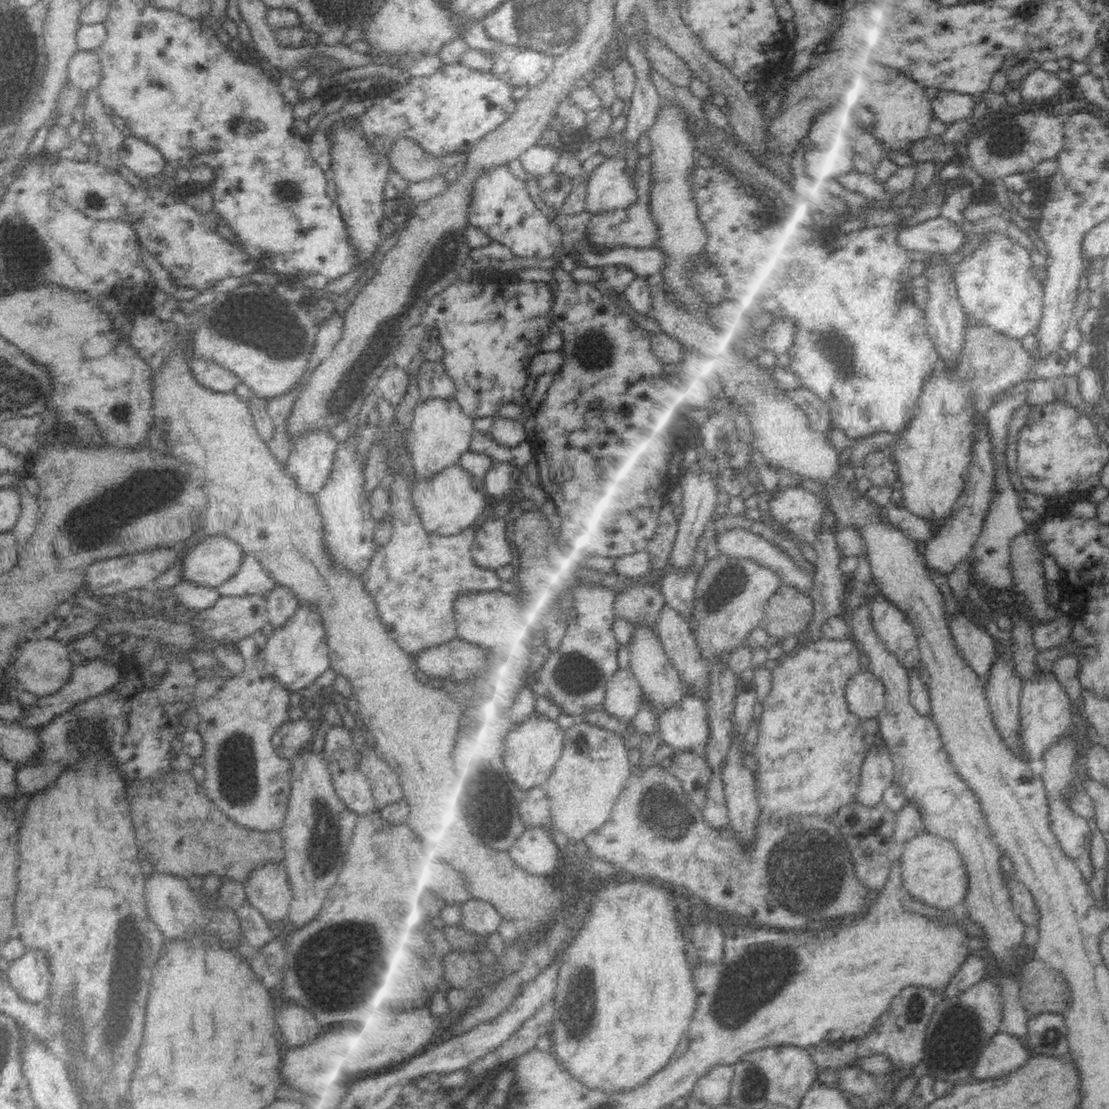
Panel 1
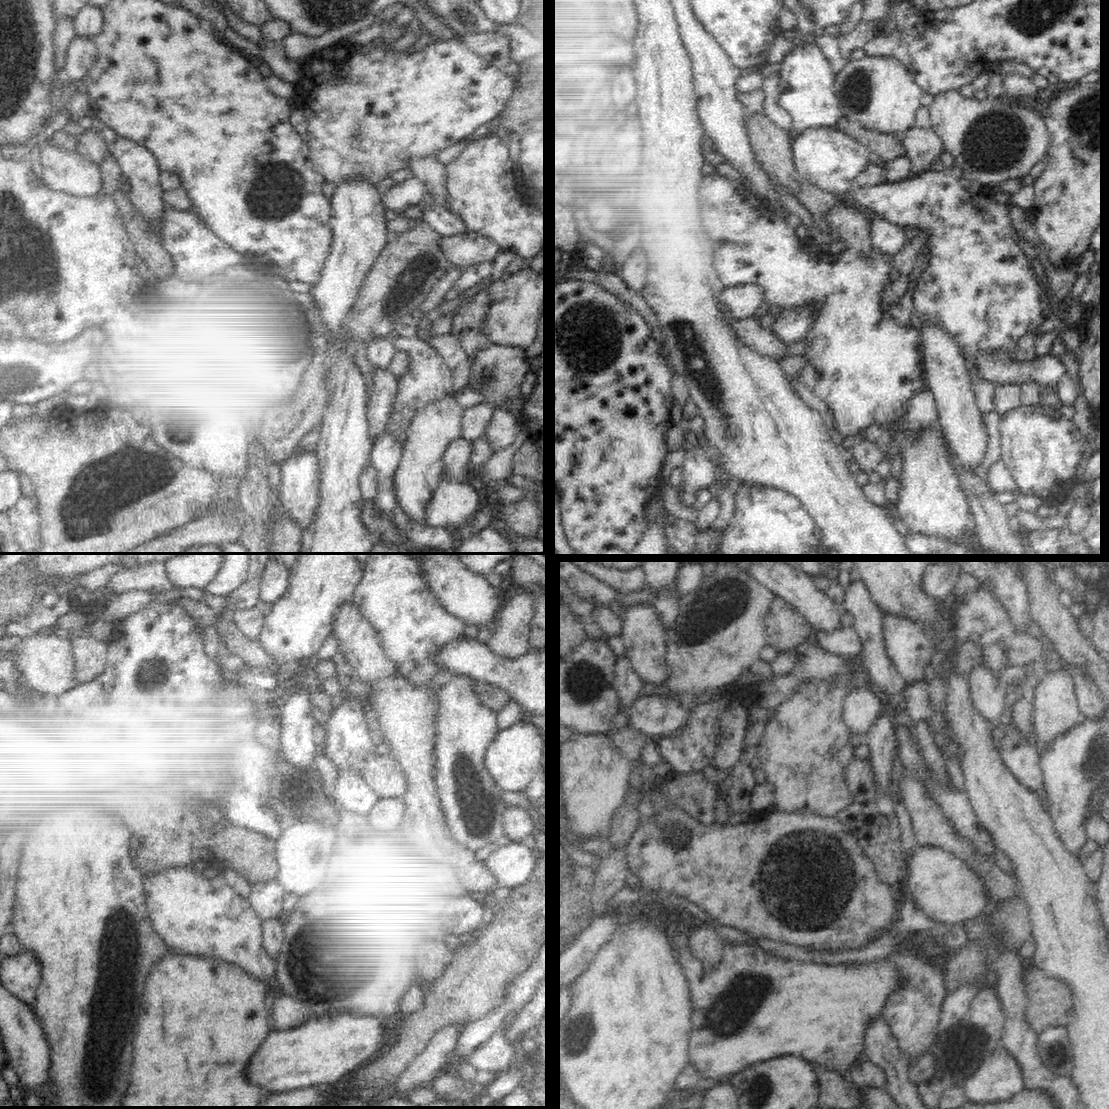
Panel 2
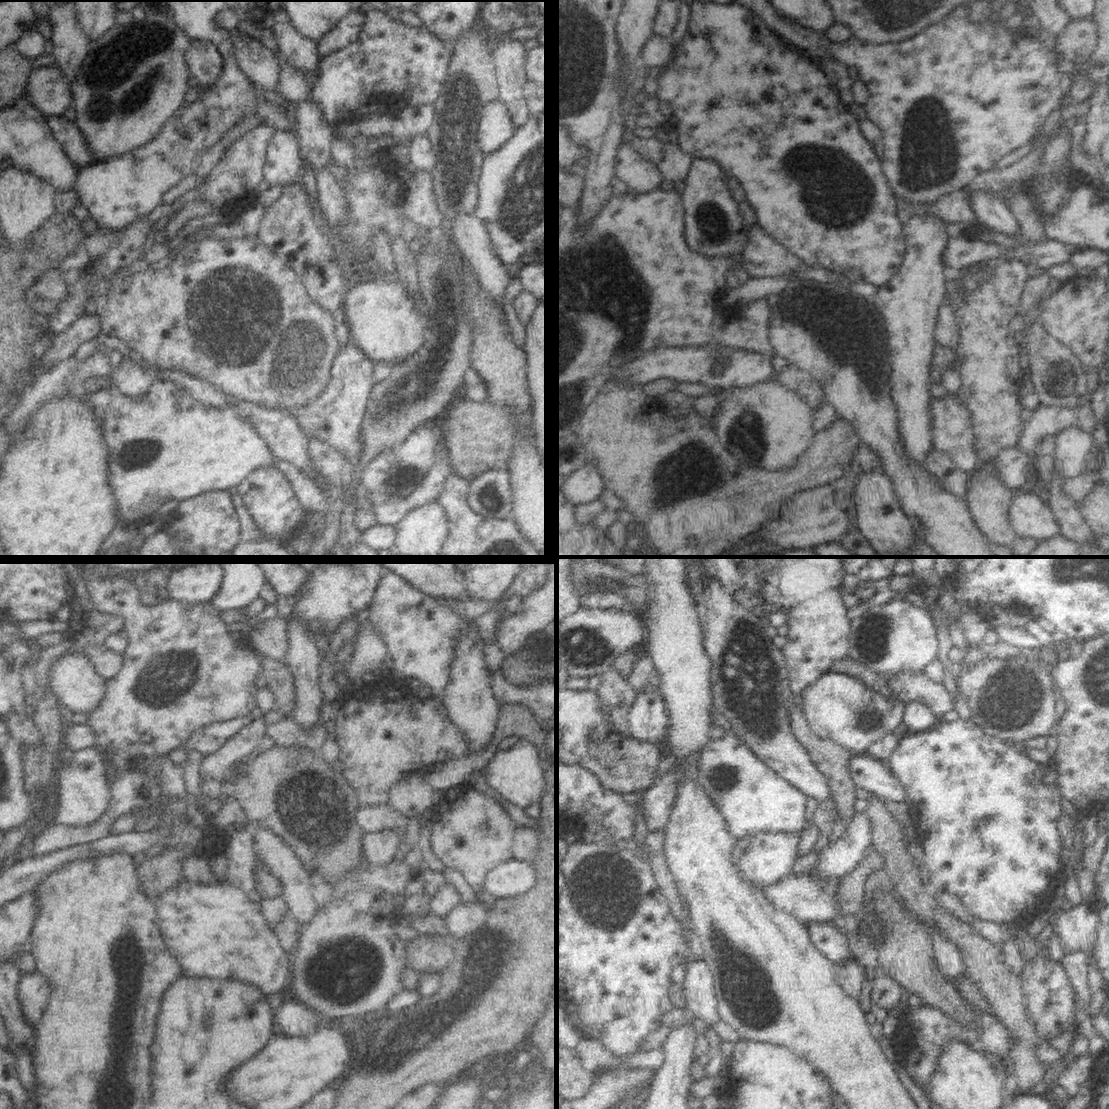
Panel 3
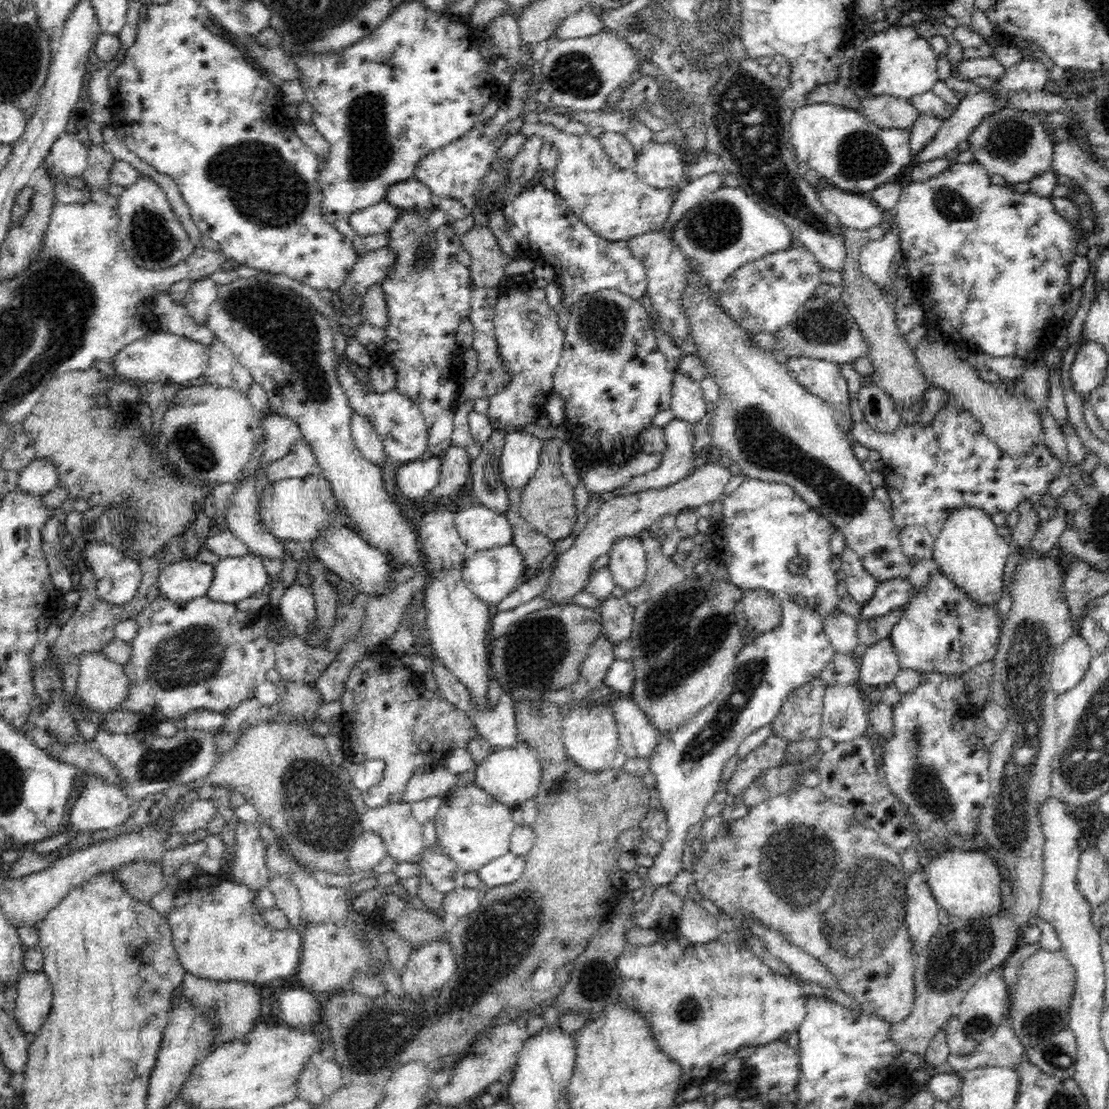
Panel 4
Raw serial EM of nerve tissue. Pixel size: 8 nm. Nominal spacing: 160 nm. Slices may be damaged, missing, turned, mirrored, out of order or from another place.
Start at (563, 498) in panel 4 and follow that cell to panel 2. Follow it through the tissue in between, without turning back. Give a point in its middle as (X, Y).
(524, 518)

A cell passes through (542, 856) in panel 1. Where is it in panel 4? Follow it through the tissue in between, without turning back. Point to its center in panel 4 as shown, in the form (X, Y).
(505, 871)

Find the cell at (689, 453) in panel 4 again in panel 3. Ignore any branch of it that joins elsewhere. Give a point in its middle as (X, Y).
(665, 1108)

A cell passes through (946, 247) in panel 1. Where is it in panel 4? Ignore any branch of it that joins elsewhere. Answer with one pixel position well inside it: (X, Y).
(858, 212)

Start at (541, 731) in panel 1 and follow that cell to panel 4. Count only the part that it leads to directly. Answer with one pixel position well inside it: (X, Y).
(513, 776)

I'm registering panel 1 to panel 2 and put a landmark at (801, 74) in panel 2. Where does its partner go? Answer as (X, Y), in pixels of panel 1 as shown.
(807, 81)

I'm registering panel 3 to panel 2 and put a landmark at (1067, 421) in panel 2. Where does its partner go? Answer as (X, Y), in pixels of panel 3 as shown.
(1080, 980)

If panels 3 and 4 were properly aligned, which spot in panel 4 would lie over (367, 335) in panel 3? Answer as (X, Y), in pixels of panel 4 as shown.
(933, 888)

